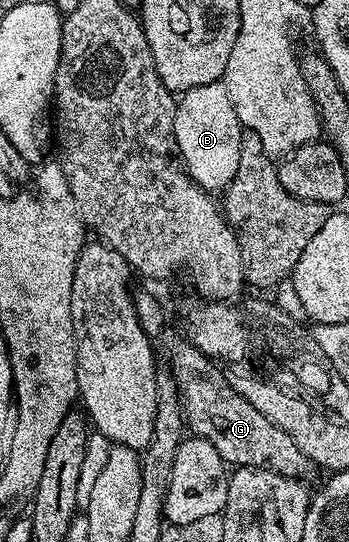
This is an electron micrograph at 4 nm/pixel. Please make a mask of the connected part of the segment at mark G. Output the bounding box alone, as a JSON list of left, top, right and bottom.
[168,341,314,480]

